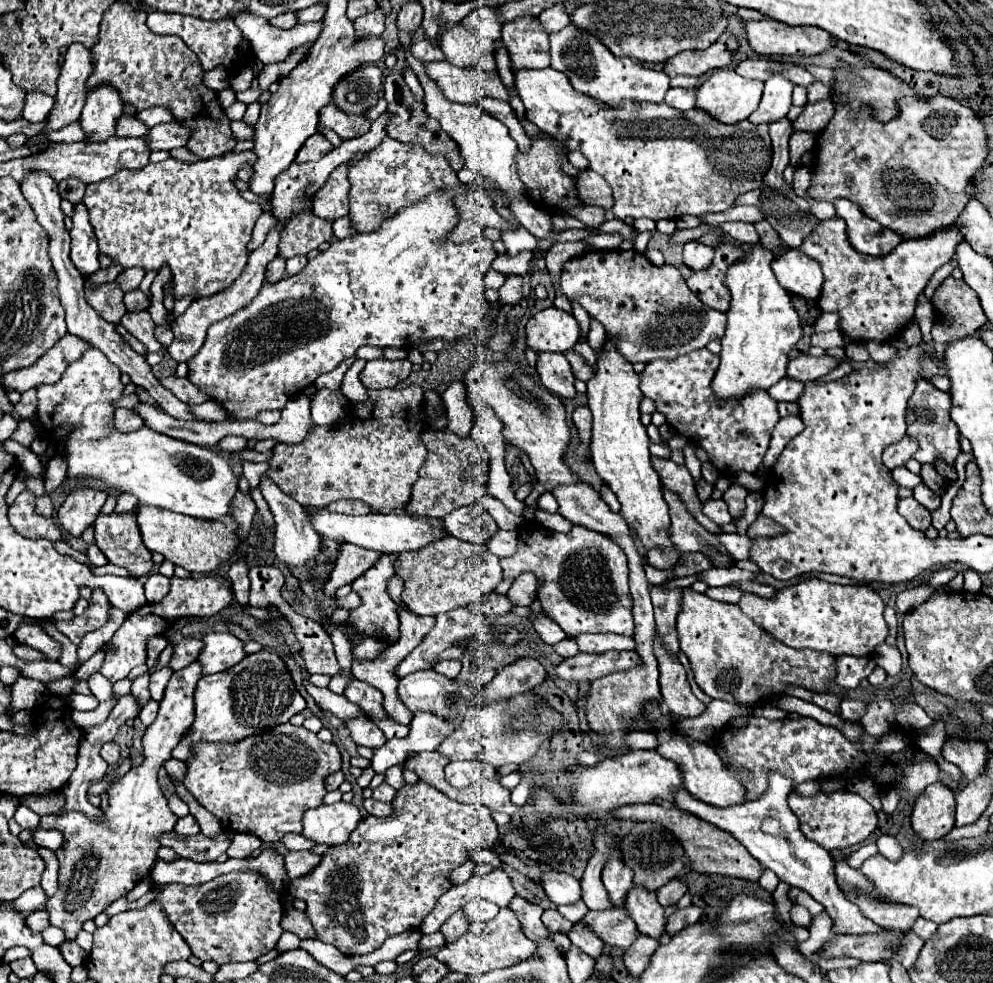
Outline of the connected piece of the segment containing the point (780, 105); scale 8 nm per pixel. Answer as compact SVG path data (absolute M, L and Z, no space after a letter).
M784 76L768 78L768 82L764 86L762 102L748 120L770 124L774 120L784 118L792 106L792 88L794 88L794 84L788 82L788 78L784 78Z

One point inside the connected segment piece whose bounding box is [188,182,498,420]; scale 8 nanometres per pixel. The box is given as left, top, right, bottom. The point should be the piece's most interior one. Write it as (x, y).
(404, 282)

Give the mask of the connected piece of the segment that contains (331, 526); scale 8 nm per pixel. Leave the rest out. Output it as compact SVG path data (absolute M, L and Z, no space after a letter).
M308 508L306 514L314 526L314 530L320 536L328 536L332 540L340 542L350 542L362 548L372 548L380 550L382 554L400 554L400 552L416 552L422 550L424 546L436 542L442 538L440 530L442 526L432 526L428 518L418 518L418 516L398 516L398 514L368 514L368 516L346 516L346 514L336 514L328 510L320 510L318 516L310 516Z

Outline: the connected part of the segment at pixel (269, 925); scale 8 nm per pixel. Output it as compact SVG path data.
M248 870L240 874L224 874L220 878L214 878L210 886L168 884L162 888L156 900L164 906L172 926L180 932L180 936L190 946L192 954L200 960L214 960L218 964L250 962L274 950L282 936L280 918L284 914L284 894L272 894L272 890L268 890L268 882L264 884L264 878L260 878L260 874L248 874Z

